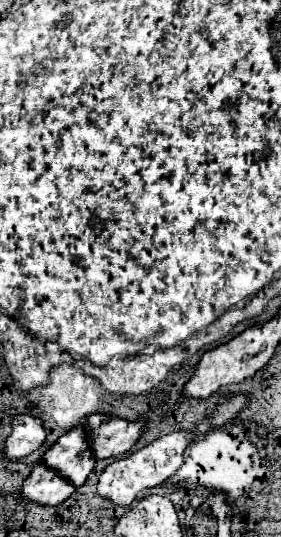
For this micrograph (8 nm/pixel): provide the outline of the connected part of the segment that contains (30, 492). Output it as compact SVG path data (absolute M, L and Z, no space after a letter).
M38 464L34 470L24 478L20 488L20 500L30 500L40 506L58 506L62 504L76 488L46 466Z

